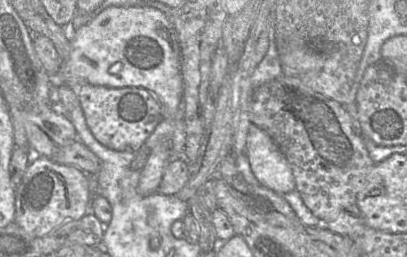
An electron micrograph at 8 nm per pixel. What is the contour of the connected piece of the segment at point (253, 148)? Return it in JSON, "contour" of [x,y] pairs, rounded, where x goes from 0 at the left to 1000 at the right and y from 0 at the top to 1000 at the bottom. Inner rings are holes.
{"contour":[[[622,479],[604,537],[604,603],[646,728],[686,759],[725,739],[725,696],[700,607],[671,541]]]}

